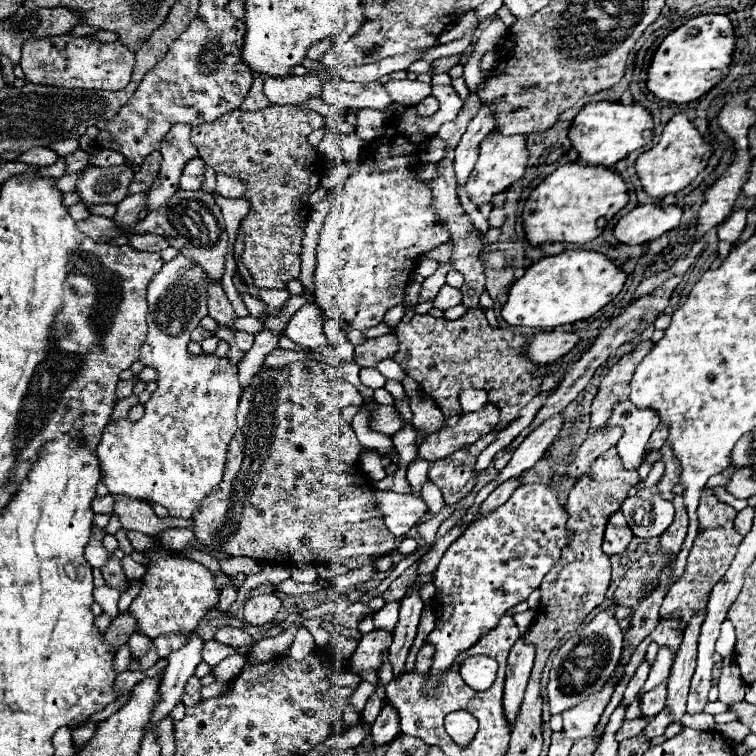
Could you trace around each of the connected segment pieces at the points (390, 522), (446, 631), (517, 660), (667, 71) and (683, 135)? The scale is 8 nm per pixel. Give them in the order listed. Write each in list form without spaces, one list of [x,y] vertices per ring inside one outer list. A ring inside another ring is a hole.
[[[375,490],[375,498],[379,502],[379,510],[385,514],[385,524],[397,538],[405,538],[407,532],[421,522],[421,518],[429,512],[429,506],[423,498],[413,494],[395,494]]]
[[[523,484],[517,488],[517,492],[497,510],[489,512],[487,516],[475,520],[465,534],[447,548],[445,556],[441,558],[433,584],[437,588],[435,592],[435,630],[429,634],[429,644],[437,648],[433,656],[433,668],[431,678],[427,680],[427,690],[437,686],[437,680],[441,674],[453,664],[453,660],[469,650],[481,636],[485,636],[489,630],[493,630],[501,616],[517,606],[519,602],[525,602],[533,590],[537,590],[545,578],[545,574],[557,564],[561,558],[561,550],[569,544],[569,528],[567,528],[567,510],[559,504],[559,498],[549,484]]]
[[[517,640],[507,658],[507,676],[505,676],[505,692],[503,692],[503,714],[513,728],[517,722],[517,712],[523,702],[525,686],[533,668],[533,646]]]
[[[703,14],[691,18],[681,28],[671,32],[657,48],[651,66],[647,88],[661,100],[687,104],[705,96],[729,74],[735,50],[735,30],[725,14]]]
[[[683,112],[675,114],[665,124],[661,142],[637,158],[637,174],[641,178],[643,190],[651,196],[677,194],[679,190],[689,186],[695,180],[695,176],[707,166],[711,154],[713,154],[711,144],[705,142],[705,138],[699,134],[695,124],[691,124]]]

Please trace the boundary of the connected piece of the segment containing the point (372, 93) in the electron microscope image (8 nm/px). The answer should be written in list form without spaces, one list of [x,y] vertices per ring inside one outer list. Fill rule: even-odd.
[[[331,80],[323,82],[323,102],[333,104],[341,110],[349,108],[373,108],[373,110],[387,110],[393,100],[383,88],[383,82],[371,84],[355,84],[345,80]]]

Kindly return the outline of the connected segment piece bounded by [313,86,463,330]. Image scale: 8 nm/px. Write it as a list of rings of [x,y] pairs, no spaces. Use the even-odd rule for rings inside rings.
[[[435,86],[433,96],[441,102],[437,114],[423,118],[417,114],[415,106],[409,106],[401,116],[395,116],[395,120],[405,122],[392,122],[383,136],[373,141],[367,158],[347,178],[341,198],[337,200],[337,204],[331,204],[331,210],[319,232],[313,274],[315,302],[321,306],[327,318],[337,318],[345,322],[347,330],[367,330],[371,326],[377,326],[389,308],[403,302],[405,286],[413,280],[415,274],[415,260],[437,248],[439,244],[449,242],[451,238],[451,232],[441,224],[441,218],[431,206],[431,186],[417,180],[415,174],[409,170],[411,156],[417,155],[423,149],[425,142],[437,134],[441,124],[455,120],[463,106],[463,100],[453,90],[453,86]]]

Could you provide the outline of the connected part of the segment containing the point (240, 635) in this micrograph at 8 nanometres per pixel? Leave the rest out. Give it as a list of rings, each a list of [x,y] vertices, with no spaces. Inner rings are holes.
[[[223,626],[217,634],[215,634],[215,640],[221,642],[221,644],[227,644],[227,646],[243,646],[243,644],[251,644],[251,636],[239,628],[233,628],[233,626]]]

